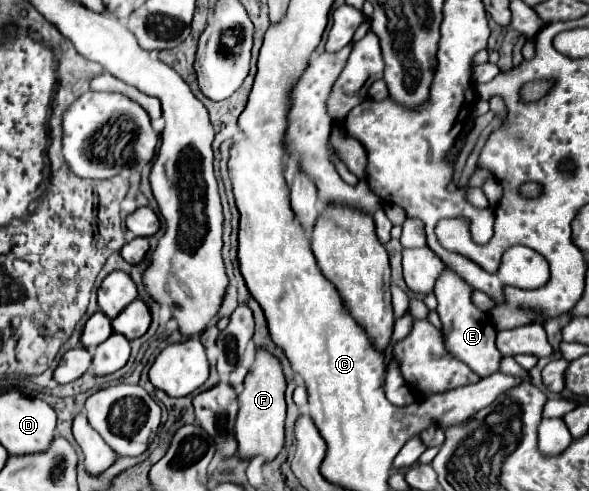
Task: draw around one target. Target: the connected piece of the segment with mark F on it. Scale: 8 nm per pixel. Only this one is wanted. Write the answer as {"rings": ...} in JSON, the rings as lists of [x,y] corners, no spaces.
{"rings":[[[258,350],[256,360],[244,380],[244,390],[238,396],[240,410],[236,416],[234,434],[238,442],[238,456],[242,460],[252,460],[256,456],[262,456],[264,462],[272,462],[284,448],[284,418],[286,418],[284,390],[286,390],[286,382],[280,362],[266,350]]]}

